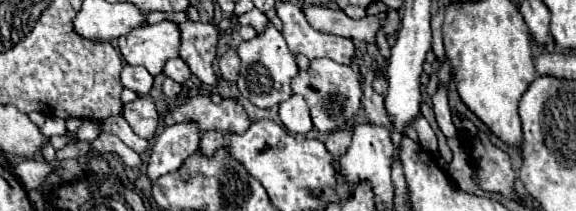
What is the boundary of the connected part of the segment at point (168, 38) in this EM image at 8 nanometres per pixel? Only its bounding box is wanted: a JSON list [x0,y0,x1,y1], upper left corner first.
[119,22,179,76]

